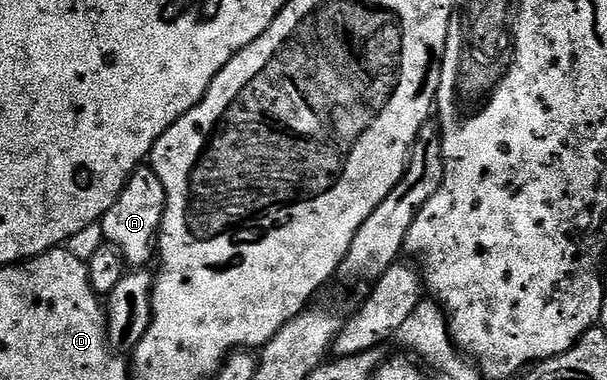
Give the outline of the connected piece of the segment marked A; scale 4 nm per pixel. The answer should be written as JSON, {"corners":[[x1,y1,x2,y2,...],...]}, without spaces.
{"corners":[[140,166,121,190,117,202,113,202,113,206,109,206,104,214,101,221,104,241,121,250,132,269,142,269,150,260,152,263,156,259,159,228,163,225,166,205,165,186,161,186,161,178,157,178,149,166]]}

